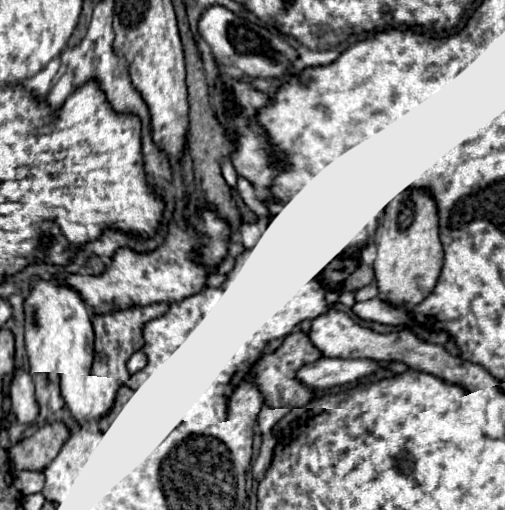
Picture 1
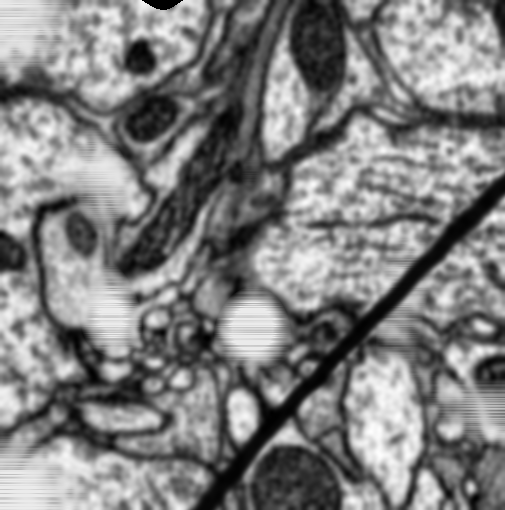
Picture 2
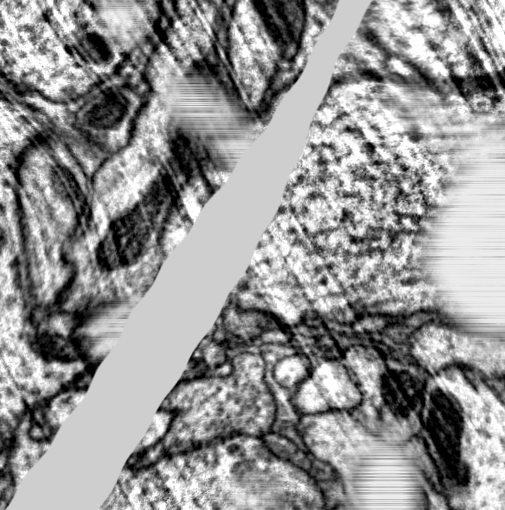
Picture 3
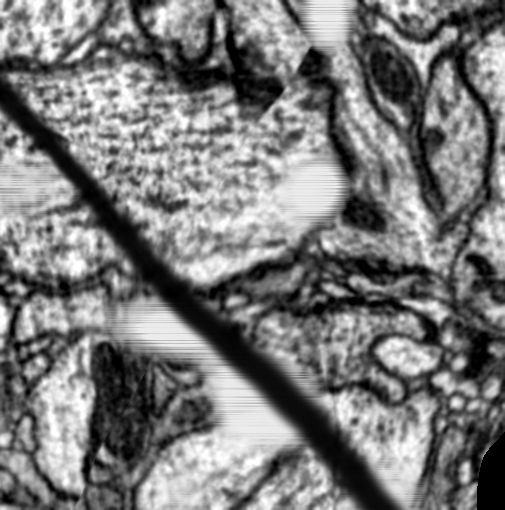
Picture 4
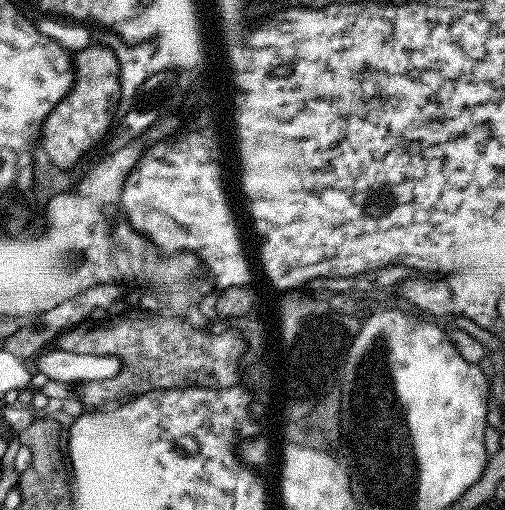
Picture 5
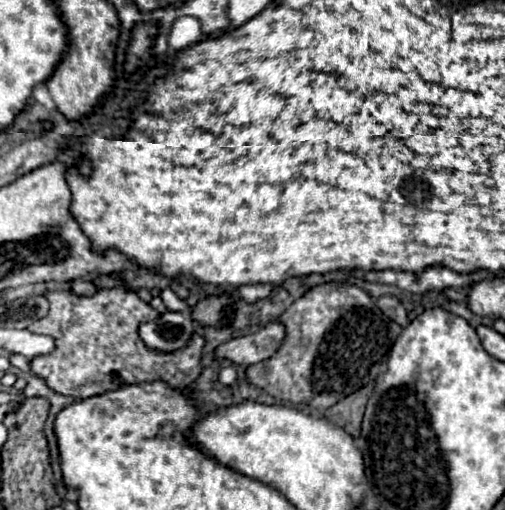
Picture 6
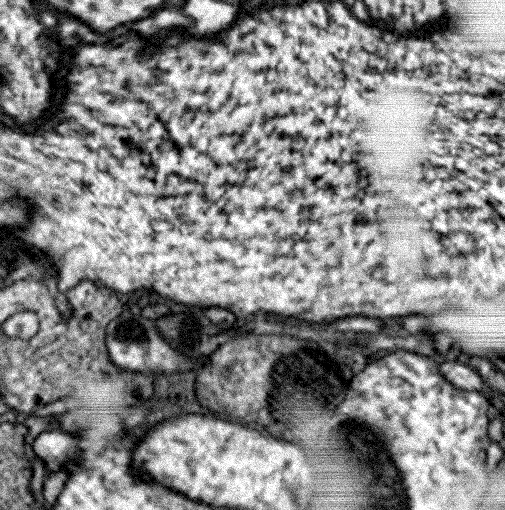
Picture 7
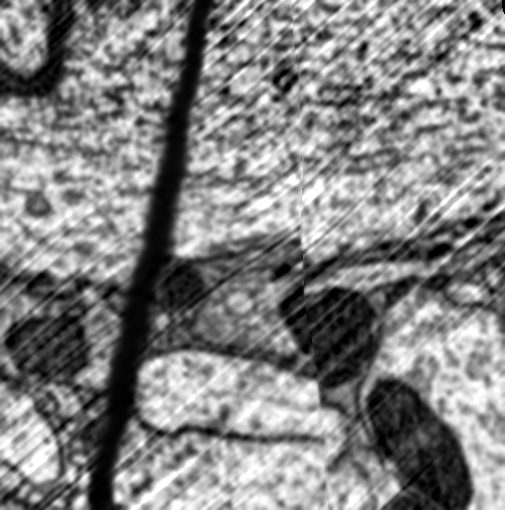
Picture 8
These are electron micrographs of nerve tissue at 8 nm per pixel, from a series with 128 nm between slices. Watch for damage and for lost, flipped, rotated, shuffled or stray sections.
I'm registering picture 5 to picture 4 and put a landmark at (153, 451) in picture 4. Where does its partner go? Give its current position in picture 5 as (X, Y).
(360, 479)

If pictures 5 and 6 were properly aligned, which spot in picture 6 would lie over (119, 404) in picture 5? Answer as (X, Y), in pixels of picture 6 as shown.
(100, 384)

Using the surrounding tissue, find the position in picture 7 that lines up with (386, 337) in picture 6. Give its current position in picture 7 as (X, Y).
(341, 372)

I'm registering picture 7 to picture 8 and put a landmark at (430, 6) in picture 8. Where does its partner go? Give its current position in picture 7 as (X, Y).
(457, 102)

